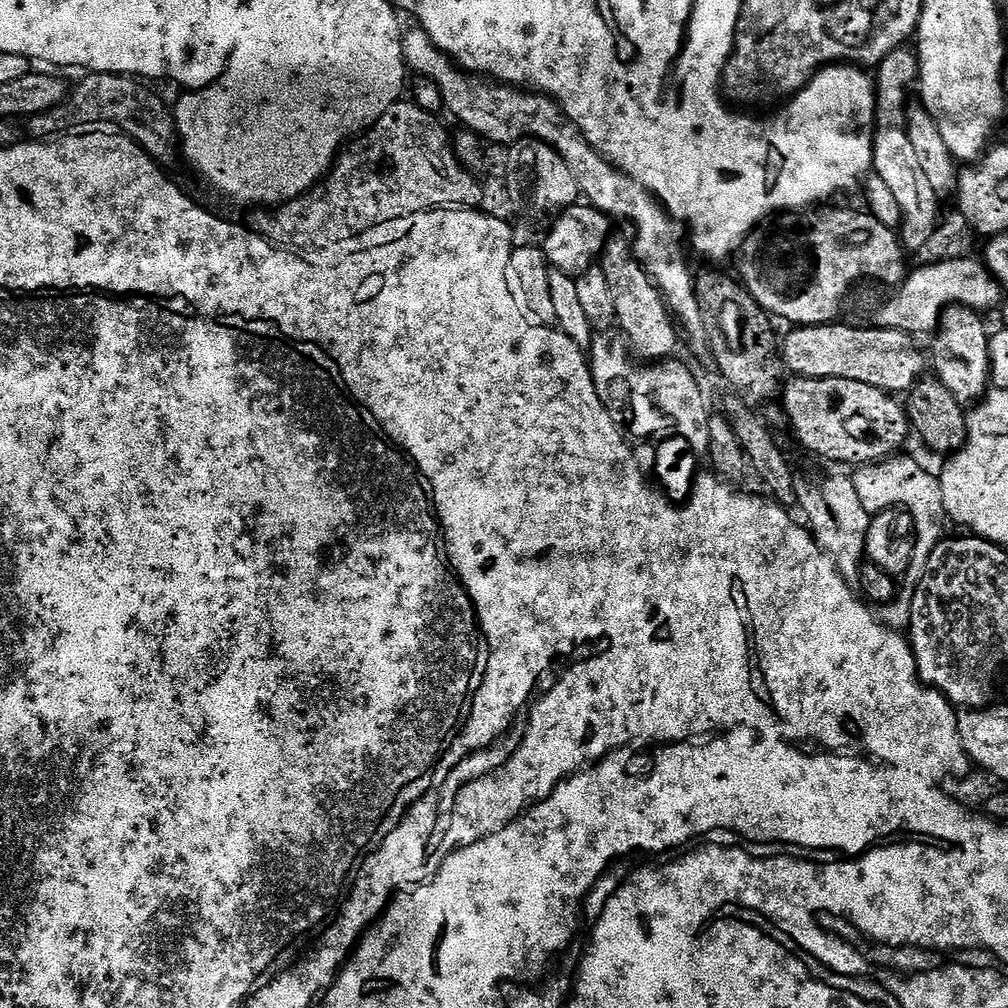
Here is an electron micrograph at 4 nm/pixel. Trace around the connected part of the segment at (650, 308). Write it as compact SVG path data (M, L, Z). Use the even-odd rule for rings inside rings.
M616 235L609 238L600 254L598 267L606 274L606 282L614 298L616 324L624 331L622 336L631 355L640 362L663 362L669 359L675 353L672 351L676 348L678 328L656 283L638 262L635 247L630 243L629 237L628 240Z

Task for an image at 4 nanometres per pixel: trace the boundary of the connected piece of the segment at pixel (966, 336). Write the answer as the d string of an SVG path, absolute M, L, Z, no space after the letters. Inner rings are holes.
M961 304L946 308L934 333L936 341L932 344L932 358L930 354L930 368L936 371L933 372L935 379L940 380L942 386L954 394L956 401L965 406L983 401L984 391L990 388L990 328L984 325L980 316L983 315L977 309L963 308Z

